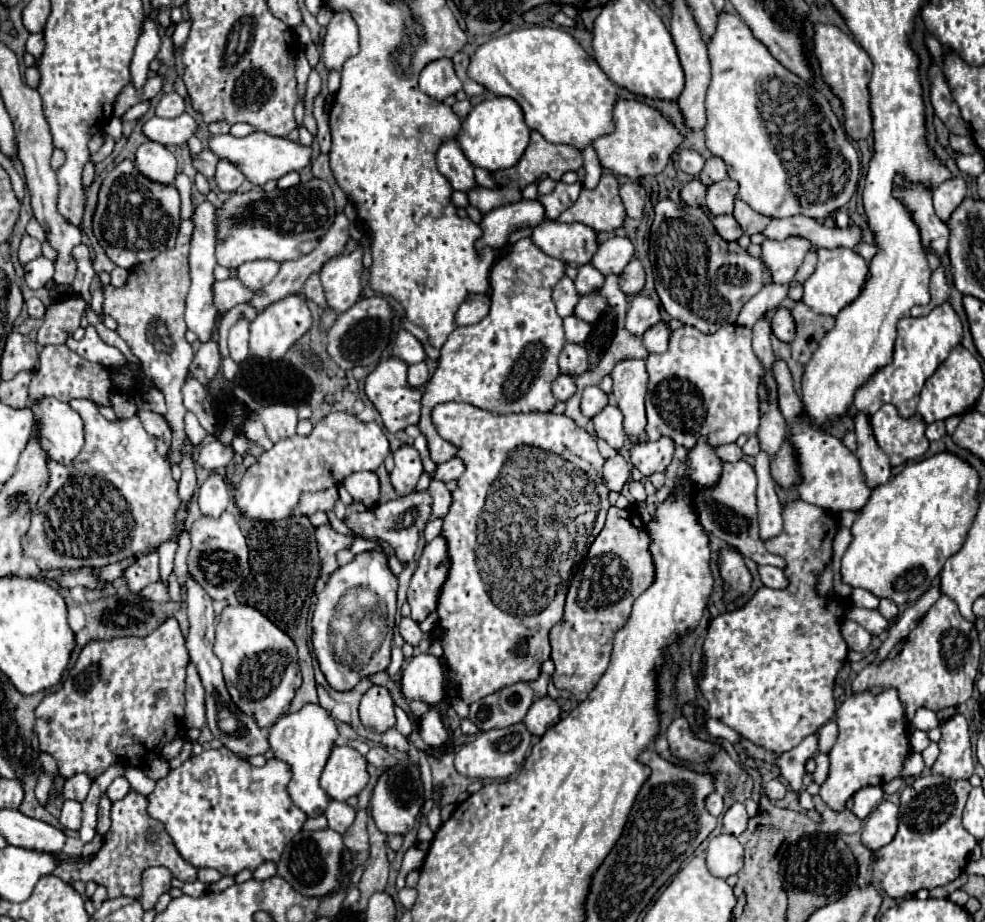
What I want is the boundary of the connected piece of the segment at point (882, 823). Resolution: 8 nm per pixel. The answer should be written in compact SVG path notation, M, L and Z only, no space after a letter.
M883 800L876 806L874 812L864 822L864 832L862 832L862 842L870 850L878 850L892 842L898 826L898 806L890 801Z

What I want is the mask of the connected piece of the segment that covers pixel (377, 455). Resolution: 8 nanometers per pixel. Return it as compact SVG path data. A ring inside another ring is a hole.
M332 412L324 416L310 436L294 436L276 442L272 450L264 452L256 464L252 464L242 476L234 504L250 520L282 520L298 506L302 492L324 490L326 486L340 484L346 474L358 470L376 470L388 456L388 440L384 430L376 422L360 422L356 416L344 412Z

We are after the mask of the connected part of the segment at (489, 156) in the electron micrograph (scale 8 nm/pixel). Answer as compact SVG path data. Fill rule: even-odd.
M490 98L480 102L468 114L468 118L462 122L456 140L472 166L496 172L512 168L520 160L530 140L530 128L524 124L522 108L512 98Z

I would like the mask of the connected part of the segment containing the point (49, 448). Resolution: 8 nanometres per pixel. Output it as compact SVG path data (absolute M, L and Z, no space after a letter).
M40 398L30 404L34 424L38 424L38 442L56 462L72 462L82 450L84 426L82 418L70 410L66 402L56 398Z

